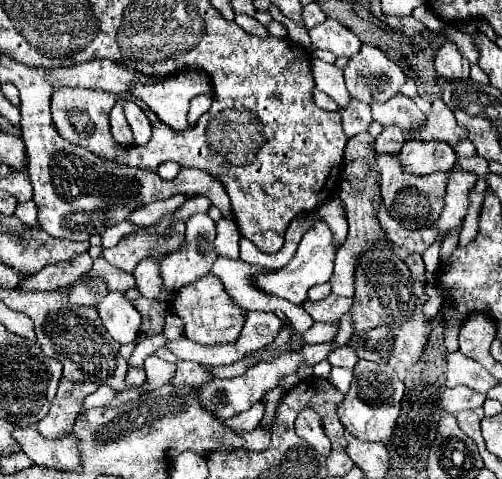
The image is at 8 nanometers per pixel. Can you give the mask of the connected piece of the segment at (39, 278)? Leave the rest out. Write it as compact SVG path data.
M82 253L72 261L74 261L74 265L66 265L66 263L64 265L62 263L46 265L42 271L32 275L24 285L20 285L20 289L50 291L50 289L68 287L68 285L76 283L78 277L92 267L92 259L90 259L89 253Z

